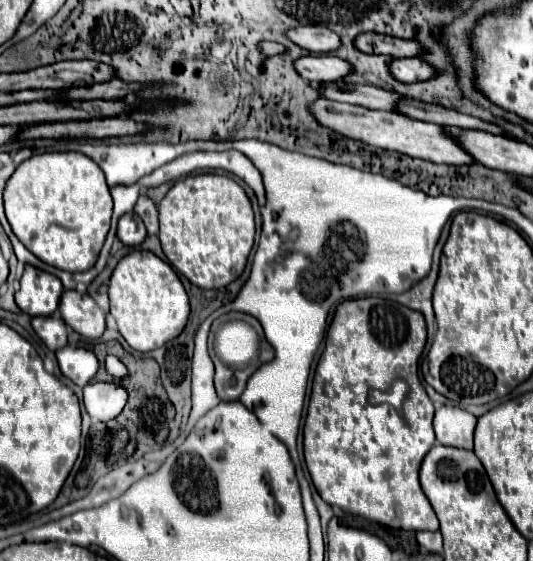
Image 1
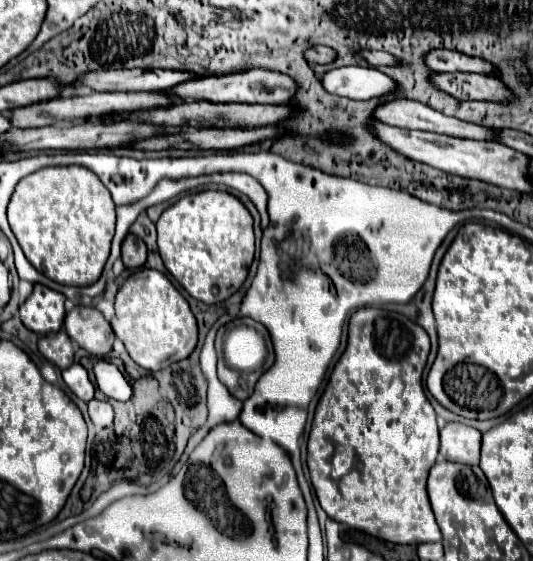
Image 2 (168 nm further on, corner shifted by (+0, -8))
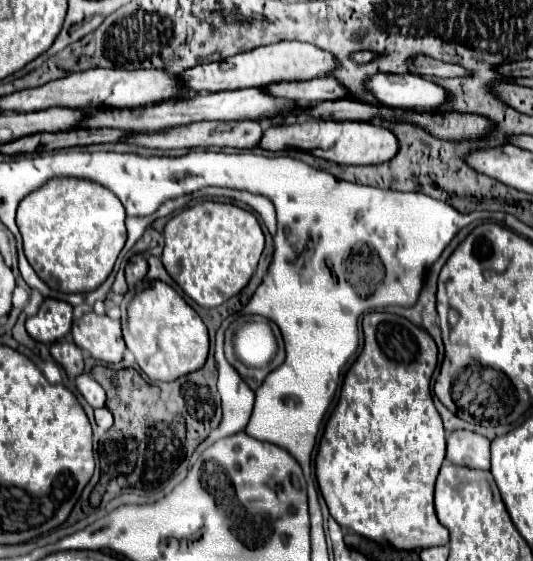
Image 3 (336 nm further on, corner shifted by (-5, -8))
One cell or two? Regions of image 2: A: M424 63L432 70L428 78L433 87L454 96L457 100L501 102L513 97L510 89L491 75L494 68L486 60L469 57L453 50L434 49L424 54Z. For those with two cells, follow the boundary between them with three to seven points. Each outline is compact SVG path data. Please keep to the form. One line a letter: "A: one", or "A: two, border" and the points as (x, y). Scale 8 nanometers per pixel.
A: two, border (432, 72), (463, 71), (490, 74)

